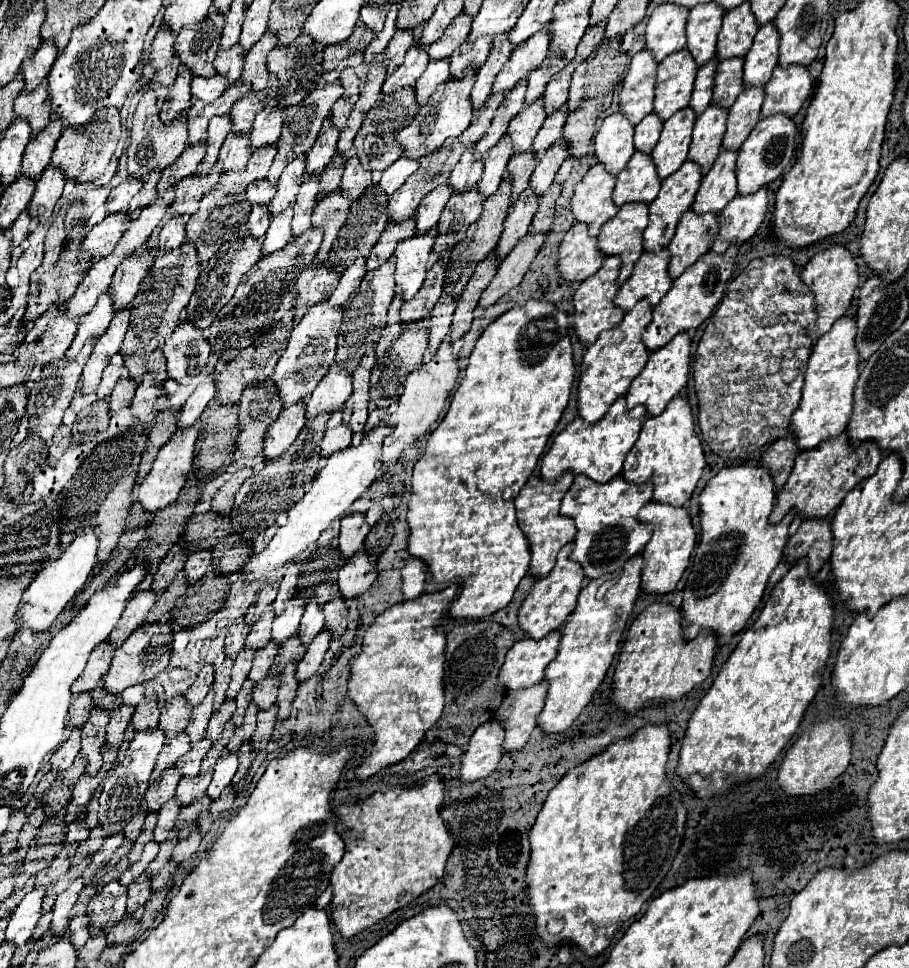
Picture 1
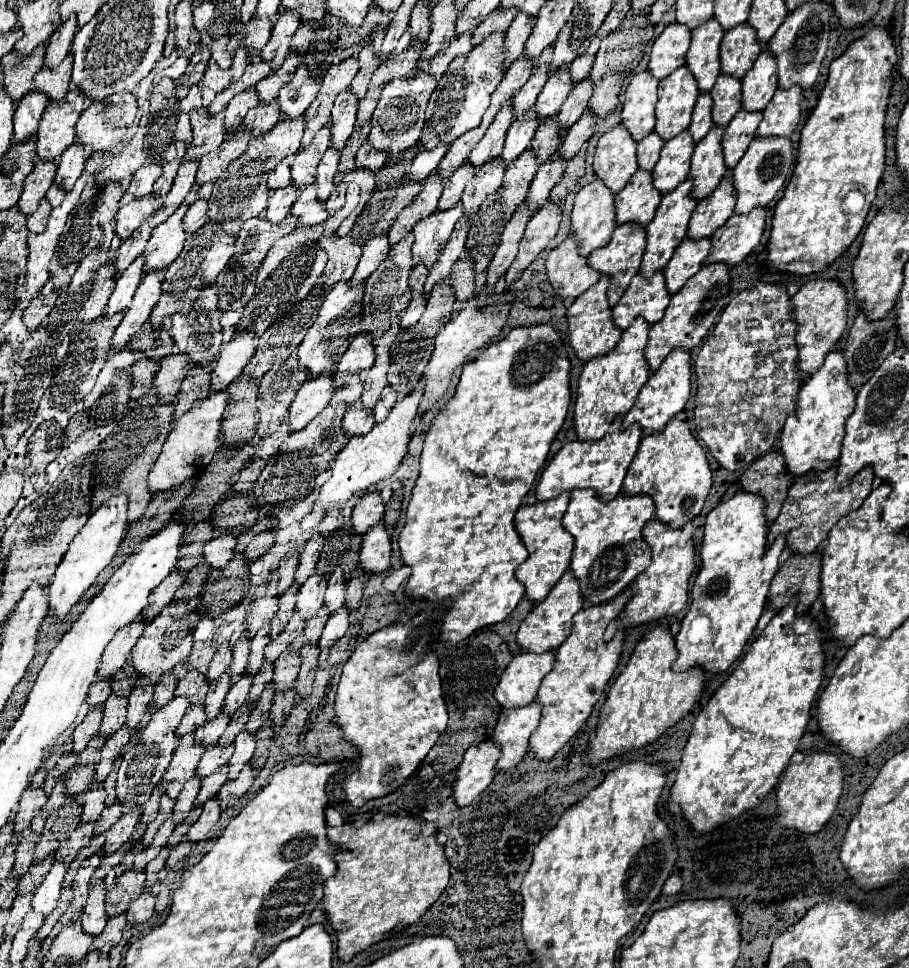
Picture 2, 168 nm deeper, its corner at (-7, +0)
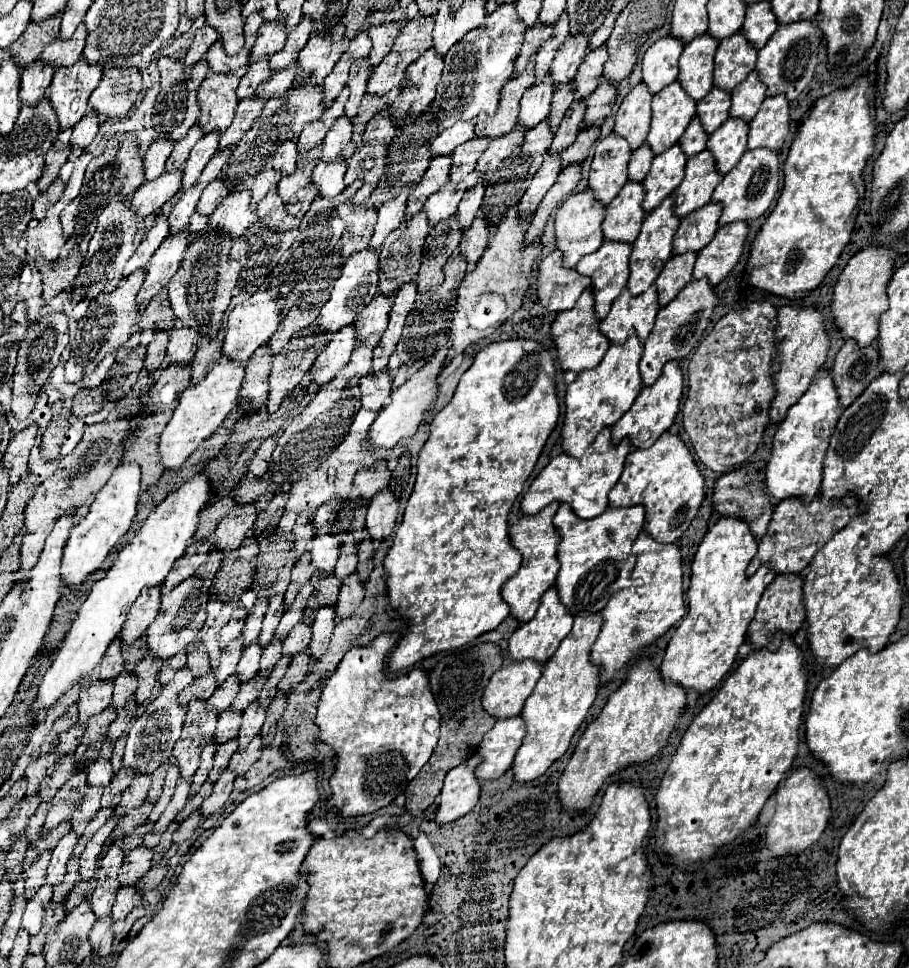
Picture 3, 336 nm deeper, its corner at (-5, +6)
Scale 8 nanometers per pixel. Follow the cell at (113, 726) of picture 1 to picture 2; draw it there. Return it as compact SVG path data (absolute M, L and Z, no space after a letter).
M140 680L140 684L136 684L134 690L132 690L132 694L128 696L126 726L128 726L130 730L134 730L134 728L140 724L144 712L148 710L150 700L152 700L152 690L154 690L154 688L152 688L152 682L150 682L150 680Z

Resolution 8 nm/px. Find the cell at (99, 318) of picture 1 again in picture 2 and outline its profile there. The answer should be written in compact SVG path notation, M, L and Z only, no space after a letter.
M138 256L138 258L130 264L130 268L124 270L122 276L118 276L116 288L114 288L114 292L112 292L108 304L106 304L106 310L104 310L106 314L102 314L100 320L112 318L116 312L126 310L126 306L130 304L130 300L132 300L132 296L134 296L136 286L138 286L140 280L142 280L142 276L140 276L140 274L142 274L142 266L144 266L144 260L142 260L142 256Z

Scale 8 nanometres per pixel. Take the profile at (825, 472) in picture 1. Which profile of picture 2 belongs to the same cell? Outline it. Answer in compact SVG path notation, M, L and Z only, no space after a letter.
M832 464L828 470L812 470L804 476L798 476L792 482L792 486L788 490L788 498L784 500L778 518L772 522L772 526L768 530L770 544L774 542L774 538L778 534L786 532L788 546L792 548L792 552L810 554L826 540L828 532L842 516L846 516L850 510L856 510L862 506L866 496L872 492L872 482L874 482L872 466L862 468L856 476L852 476L852 480L846 486L840 486L836 482L836 474L838 474L838 468L836 468L836 464Z

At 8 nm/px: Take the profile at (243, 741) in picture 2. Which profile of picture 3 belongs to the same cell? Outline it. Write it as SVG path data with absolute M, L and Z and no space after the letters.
M254 700L242 716L242 726L240 726L240 734L238 734L238 742L240 742L240 750L244 750L248 746L248 742L260 734L262 722L266 718L266 708L260 706L258 700Z

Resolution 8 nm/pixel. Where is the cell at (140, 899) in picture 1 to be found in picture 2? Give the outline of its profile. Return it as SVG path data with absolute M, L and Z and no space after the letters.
M164 848L164 850L146 866L146 886L144 886L144 890L152 890L152 886L154 886L156 880L158 880L158 872L164 868L166 858L168 858L168 850Z

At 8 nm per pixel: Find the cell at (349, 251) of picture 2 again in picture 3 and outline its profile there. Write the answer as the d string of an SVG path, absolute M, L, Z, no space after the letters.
M350 200L338 206L340 218L346 222L346 230L342 236L342 256L352 256L356 250L364 250L374 234L374 226L378 222L378 210L366 206L354 206Z

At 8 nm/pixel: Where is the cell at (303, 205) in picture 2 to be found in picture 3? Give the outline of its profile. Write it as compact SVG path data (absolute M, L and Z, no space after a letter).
M336 156L332 162L318 162L314 168L314 178L312 184L320 188L320 196L324 198L334 198L338 196L346 184L344 184L344 174L346 174L348 162L342 156Z

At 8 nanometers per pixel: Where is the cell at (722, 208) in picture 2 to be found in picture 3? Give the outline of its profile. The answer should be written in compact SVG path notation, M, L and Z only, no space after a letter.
M702 206L694 214L682 218L678 232L674 234L674 254L700 252L718 230L718 206Z

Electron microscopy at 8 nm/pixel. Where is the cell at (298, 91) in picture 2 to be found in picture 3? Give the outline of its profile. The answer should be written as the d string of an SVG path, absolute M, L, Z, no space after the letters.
M338 24L330 36L310 36L308 44L298 56L298 82L302 82L304 76L310 76L310 82L324 82L324 76L332 72L334 64L344 54L344 30L344 24Z

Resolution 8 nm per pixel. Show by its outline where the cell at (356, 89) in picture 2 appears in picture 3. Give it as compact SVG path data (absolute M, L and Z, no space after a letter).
M402 16L400 20L396 22L388 22L388 24L382 24L382 26L372 26L368 30L374 46L372 46L372 52L368 56L368 62L372 66L378 66L382 62L382 58L392 50L392 44L394 44L394 38L398 36L398 32L404 28L404 24L408 22L406 16Z

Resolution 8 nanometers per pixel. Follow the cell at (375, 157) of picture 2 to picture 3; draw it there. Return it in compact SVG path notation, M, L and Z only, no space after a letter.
M384 108L380 110L366 126L366 132L362 134L362 142L372 142L372 140L382 140L382 142L390 142L394 136L394 122L390 116L390 110Z

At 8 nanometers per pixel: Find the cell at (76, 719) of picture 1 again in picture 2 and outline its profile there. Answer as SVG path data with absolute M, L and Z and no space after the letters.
M98 678L98 680L92 684L90 692L88 692L88 698L86 698L88 706L90 706L90 708L102 706L102 704L106 702L106 698L110 696L110 692L112 692L112 690L110 690L108 678Z

